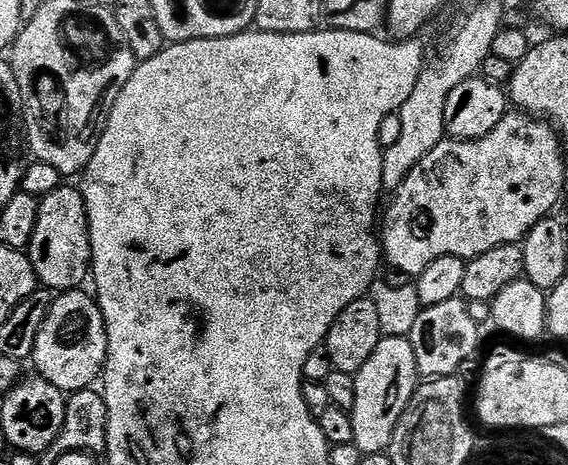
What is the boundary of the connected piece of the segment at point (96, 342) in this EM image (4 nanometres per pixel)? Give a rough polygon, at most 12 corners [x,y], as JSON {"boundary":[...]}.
{"boundary":[[84,288],[58,292],[31,364],[68,395],[102,376],[107,331]]}

